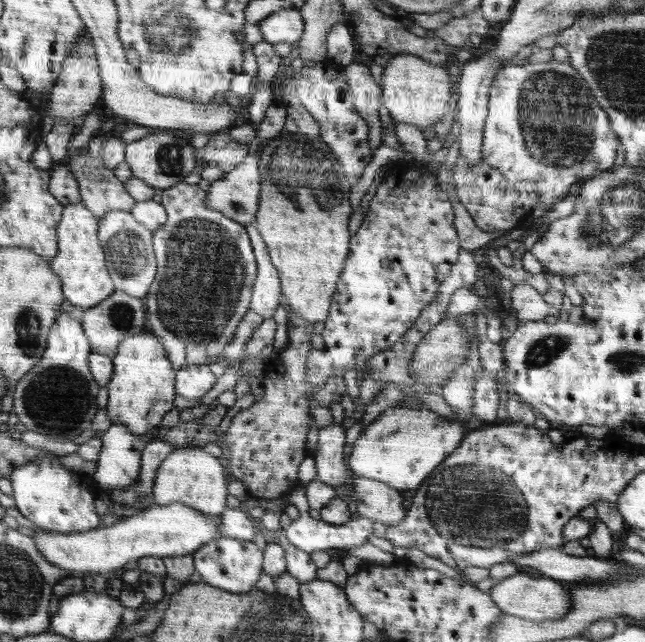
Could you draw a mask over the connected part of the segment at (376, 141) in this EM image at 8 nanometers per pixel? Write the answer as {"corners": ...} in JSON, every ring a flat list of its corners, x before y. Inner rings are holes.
{"corners":[[353,61,343,68,348,92,356,112,367,122,371,134,370,152,374,154,382,146,382,124,379,118,381,108,381,87,376,84,369,67]]}

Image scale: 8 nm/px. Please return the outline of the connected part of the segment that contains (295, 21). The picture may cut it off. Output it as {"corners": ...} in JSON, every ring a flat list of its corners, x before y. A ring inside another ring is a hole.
{"corners":[[288,9,270,15,258,23,263,40,273,45,279,42,298,42,305,30,305,19,296,9]]}

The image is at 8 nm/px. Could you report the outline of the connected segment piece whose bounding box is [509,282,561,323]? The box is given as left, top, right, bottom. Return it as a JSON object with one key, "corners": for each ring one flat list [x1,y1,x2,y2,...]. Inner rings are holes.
{"corners":[[528,282,514,285,511,292,511,307,522,323,543,322,546,316,558,316,561,309,550,305]]}

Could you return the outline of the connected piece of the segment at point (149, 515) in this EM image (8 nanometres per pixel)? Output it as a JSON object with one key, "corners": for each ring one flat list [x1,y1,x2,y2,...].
{"corners":[[182,503,166,506,153,505,112,526,102,526,86,532,63,533,37,528,38,548,52,564,73,571,74,574,98,572,101,575,116,568,130,567,134,560,146,556,178,556,193,553,206,543,222,536,222,520,218,516,206,516,204,512]]}

